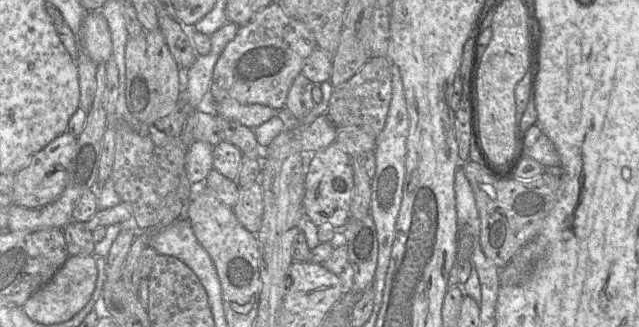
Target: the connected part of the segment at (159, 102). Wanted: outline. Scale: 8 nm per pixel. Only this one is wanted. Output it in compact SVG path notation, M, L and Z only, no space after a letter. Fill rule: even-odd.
M142 31L136 37L129 37L125 50L126 88L125 99L130 113L140 122L153 123L168 115L180 99L180 66L172 56L162 31Z

